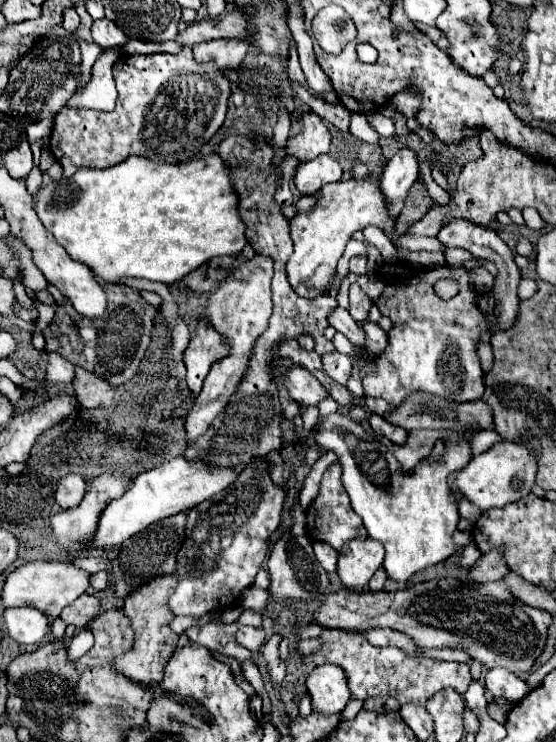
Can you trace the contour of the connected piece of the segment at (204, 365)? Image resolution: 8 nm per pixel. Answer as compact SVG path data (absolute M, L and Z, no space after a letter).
M198 321L196 333L190 339L190 345L184 353L184 363L188 369L186 381L194 395L200 393L202 381L204 381L206 373L210 371L212 363L226 357L226 353L230 353L226 339L210 323Z

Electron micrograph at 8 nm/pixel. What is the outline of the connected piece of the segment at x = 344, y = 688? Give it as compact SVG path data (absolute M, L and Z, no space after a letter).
M320 665L306 679L306 687L312 695L314 711L322 715L334 715L344 711L350 695L346 675L338 665Z

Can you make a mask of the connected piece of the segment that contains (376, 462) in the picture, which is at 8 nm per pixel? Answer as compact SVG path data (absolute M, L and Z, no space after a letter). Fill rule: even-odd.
M332 413L318 417L314 425L314 443L322 453L336 453L336 461L342 465L342 485L350 497L352 507L362 517L368 535L380 541L386 549L384 569L388 577L402 587L406 581L426 567L432 567L452 553L456 545L452 543L452 533L460 519L456 499L448 487L448 475L460 471L468 465L472 457L470 439L474 433L462 433L458 443L444 441L444 453L438 461L422 459L414 471L402 471L396 457L380 445L380 449L362 449L360 441L370 435L366 429L342 413ZM348 435L354 435L354 445L350 445Z

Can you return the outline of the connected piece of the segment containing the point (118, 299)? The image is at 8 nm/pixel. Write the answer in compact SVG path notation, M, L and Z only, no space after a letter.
M96 277L96 281L106 289L108 305L106 313L102 317L80 317L78 311L70 305L70 301L64 297L62 305L56 309L56 315L52 323L44 329L46 339L46 353L60 353L64 359L72 361L74 365L84 367L86 371L94 371L96 375L104 377L112 387L124 385L128 379L132 379L138 371L138 365L150 345L152 329L154 329L154 315L156 309L148 305L140 293L132 287L108 283Z

